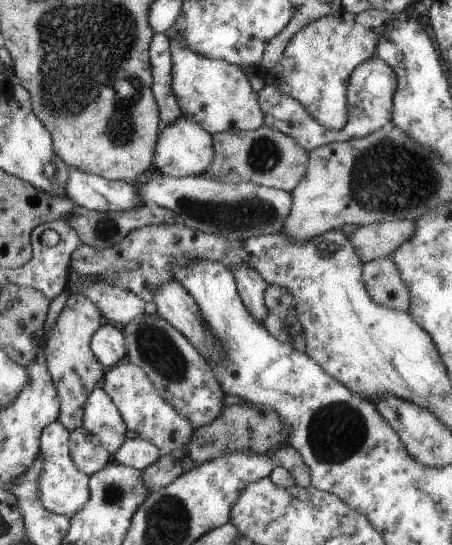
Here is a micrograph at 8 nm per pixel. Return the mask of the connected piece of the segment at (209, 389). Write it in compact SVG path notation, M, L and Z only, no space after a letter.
M150 306L143 315L139 315L139 318L132 320L127 326L121 328L126 338L128 361L144 370L160 397L163 397L172 407L175 407L176 411L179 411L193 428L207 426L224 411L226 394L220 387L215 373L207 364L205 357L180 331L172 327L164 318L161 318L154 308Z

